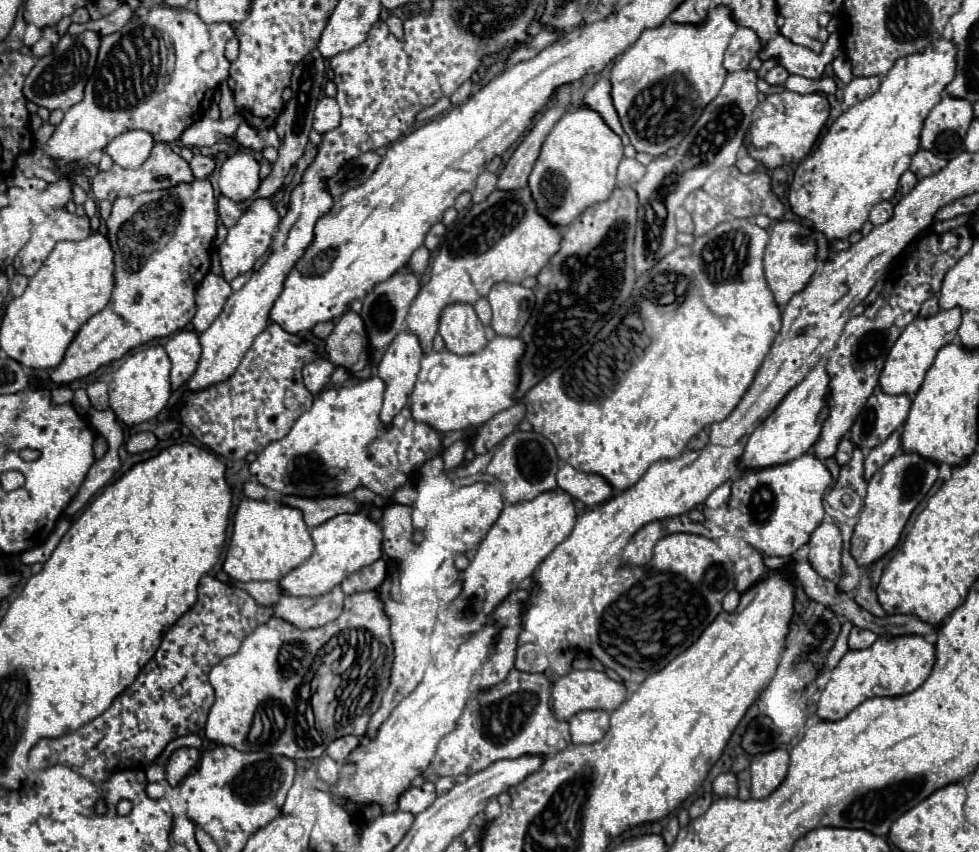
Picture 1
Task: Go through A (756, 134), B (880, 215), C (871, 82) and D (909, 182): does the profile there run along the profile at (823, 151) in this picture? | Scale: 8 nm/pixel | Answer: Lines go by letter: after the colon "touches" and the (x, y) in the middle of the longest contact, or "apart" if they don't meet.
A: touches (814, 146)
B: touches (876, 204)
C: touches (865, 98)
D: touches (898, 180)

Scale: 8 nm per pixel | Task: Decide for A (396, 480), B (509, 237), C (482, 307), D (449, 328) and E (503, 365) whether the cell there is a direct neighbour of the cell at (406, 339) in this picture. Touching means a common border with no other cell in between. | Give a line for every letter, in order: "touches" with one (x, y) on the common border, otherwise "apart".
A: touches (383, 400)
B: touches (417, 337)
C: apart
D: apart
E: touches (416, 378)

